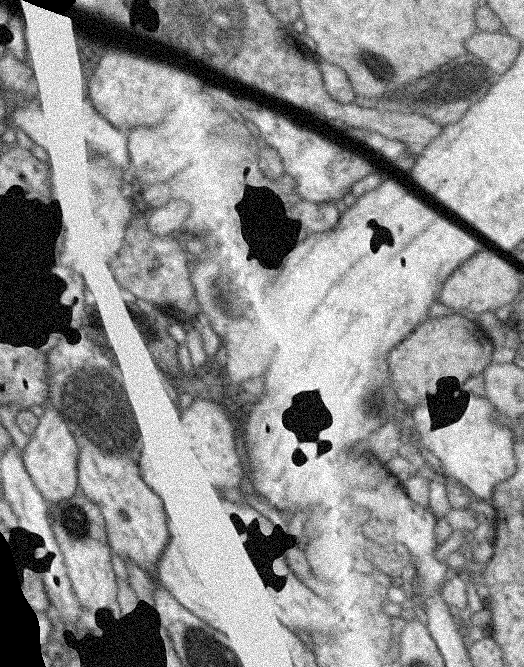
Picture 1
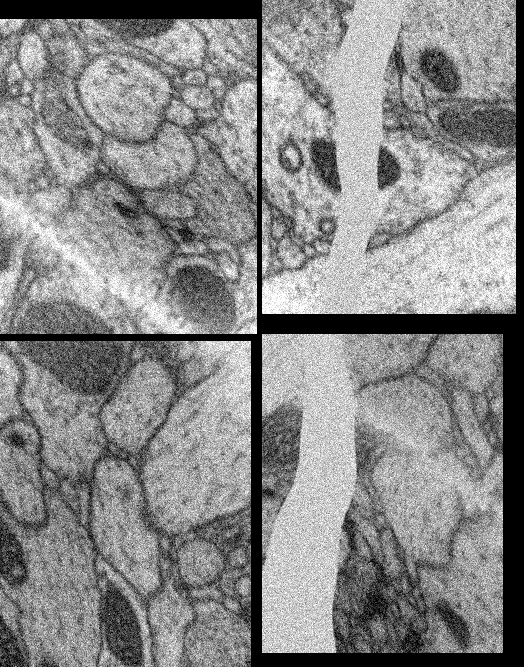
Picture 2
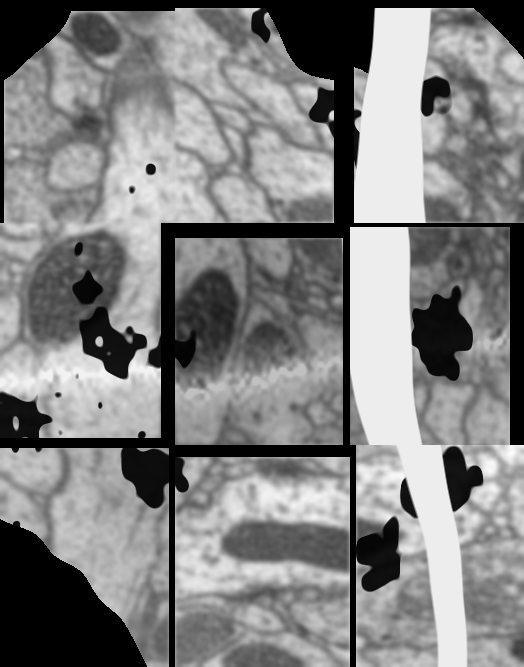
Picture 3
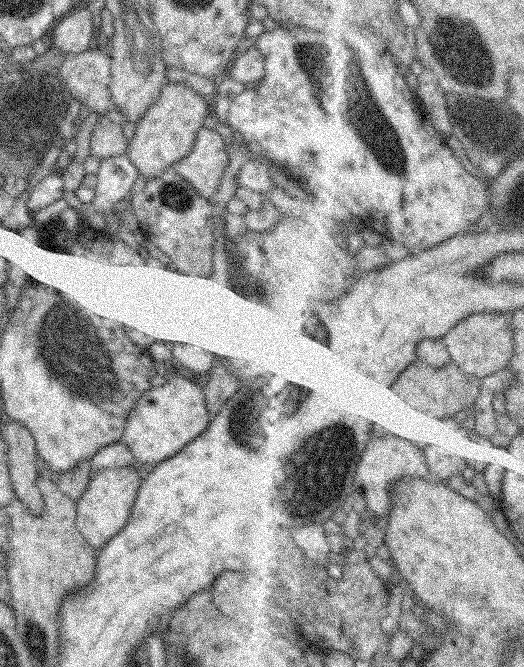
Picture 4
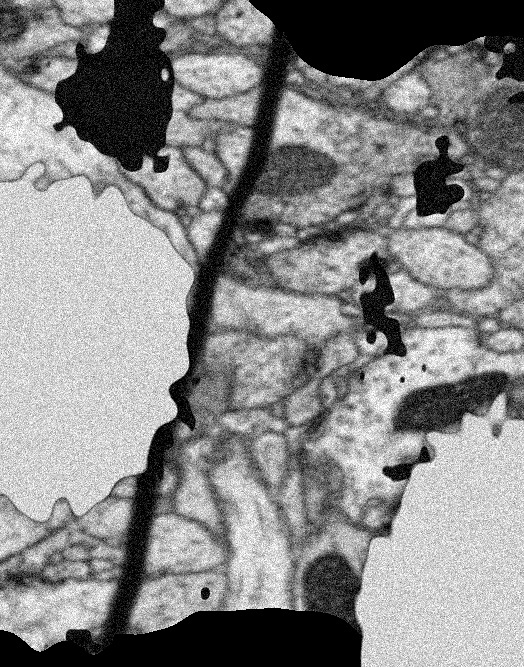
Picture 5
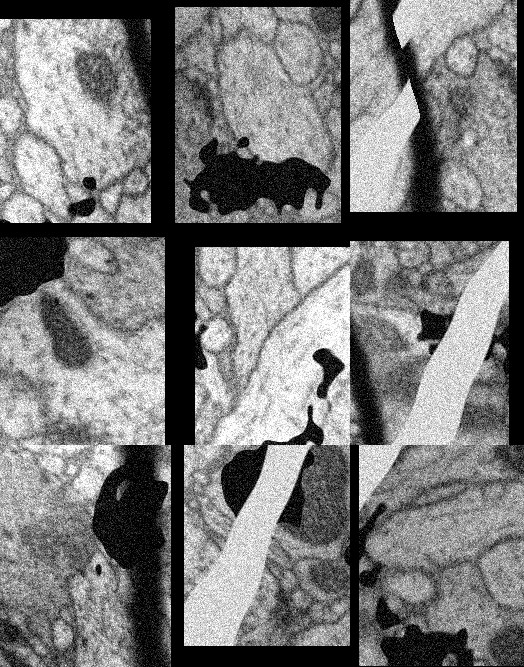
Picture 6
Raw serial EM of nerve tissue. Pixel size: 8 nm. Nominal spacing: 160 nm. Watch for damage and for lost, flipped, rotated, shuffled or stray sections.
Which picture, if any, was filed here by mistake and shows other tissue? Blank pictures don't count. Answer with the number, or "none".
none

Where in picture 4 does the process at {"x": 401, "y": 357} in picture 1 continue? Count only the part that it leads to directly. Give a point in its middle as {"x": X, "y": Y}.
{"x": 434, "y": 393}

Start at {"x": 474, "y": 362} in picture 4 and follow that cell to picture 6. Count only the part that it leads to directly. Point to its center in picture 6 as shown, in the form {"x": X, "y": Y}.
{"x": 514, "y": 568}

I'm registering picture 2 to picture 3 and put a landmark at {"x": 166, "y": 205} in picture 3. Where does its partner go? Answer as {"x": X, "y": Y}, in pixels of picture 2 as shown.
{"x": 199, "y": 475}

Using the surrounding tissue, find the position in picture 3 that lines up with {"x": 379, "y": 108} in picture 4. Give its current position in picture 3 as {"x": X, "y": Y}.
{"x": 286, "y": 561}

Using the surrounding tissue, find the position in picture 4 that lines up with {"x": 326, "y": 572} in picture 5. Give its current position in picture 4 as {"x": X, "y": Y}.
{"x": 501, "y": 218}

